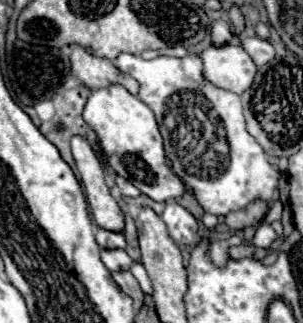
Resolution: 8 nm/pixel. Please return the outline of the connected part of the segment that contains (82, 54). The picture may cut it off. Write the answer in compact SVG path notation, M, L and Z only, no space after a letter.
M71 45L71 73L89 89L109 87L113 83L121 83L129 93L137 95L139 85L125 73L121 73L109 59L95 57L87 53L81 45Z

